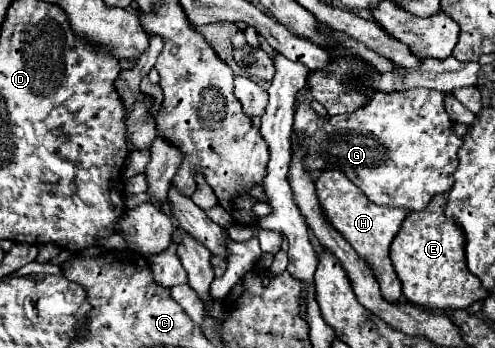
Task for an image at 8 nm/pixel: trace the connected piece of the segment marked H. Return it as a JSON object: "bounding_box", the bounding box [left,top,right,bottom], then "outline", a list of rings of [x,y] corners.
{"bounding_box":[316,169,408,303],"outline":[[[328,169],[318,177],[316,193],[318,193],[318,199],[324,207],[328,221],[332,223],[332,227],[336,227],[344,235],[344,239],[354,247],[354,251],[372,267],[372,271],[380,283],[382,297],[388,303],[398,301],[402,297],[402,289],[400,289],[402,285],[390,263],[388,249],[390,249],[390,243],[396,237],[404,217],[408,215],[408,211],[402,207],[378,207],[338,169]]]}

